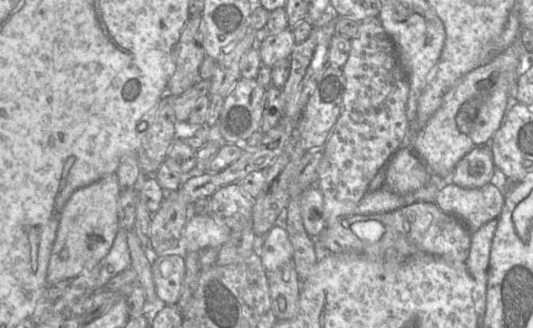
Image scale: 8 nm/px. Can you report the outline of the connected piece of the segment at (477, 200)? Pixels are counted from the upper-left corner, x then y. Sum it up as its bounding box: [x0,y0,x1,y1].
[434,182,504,232]

